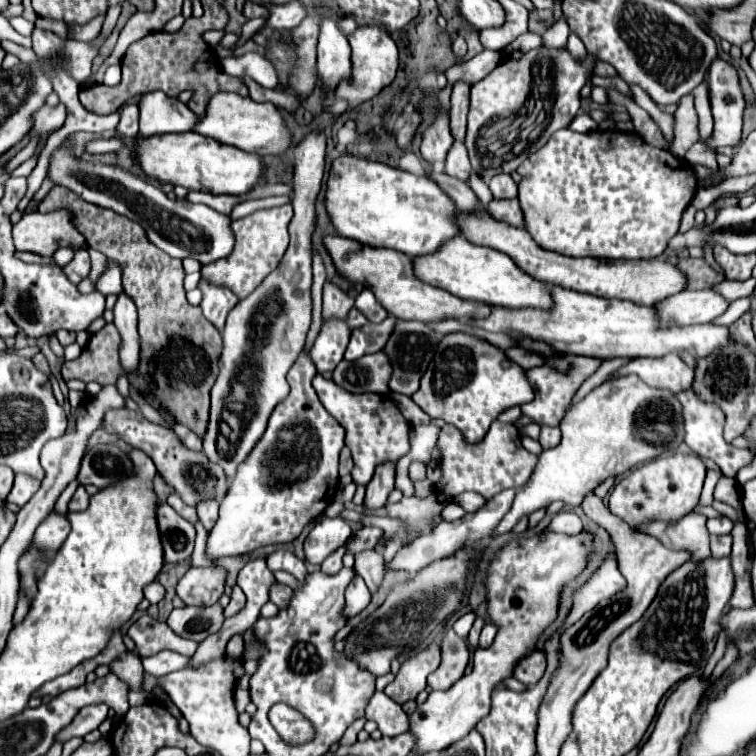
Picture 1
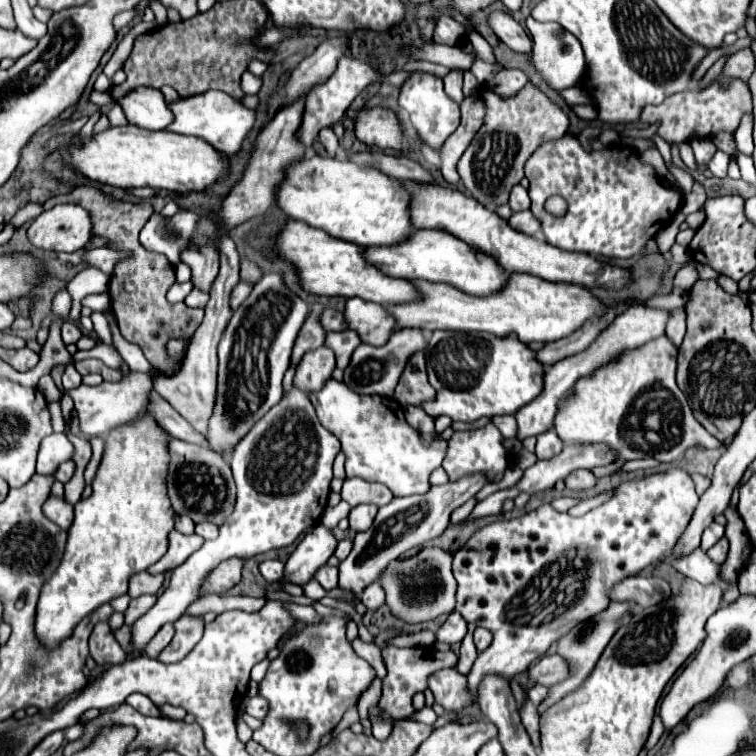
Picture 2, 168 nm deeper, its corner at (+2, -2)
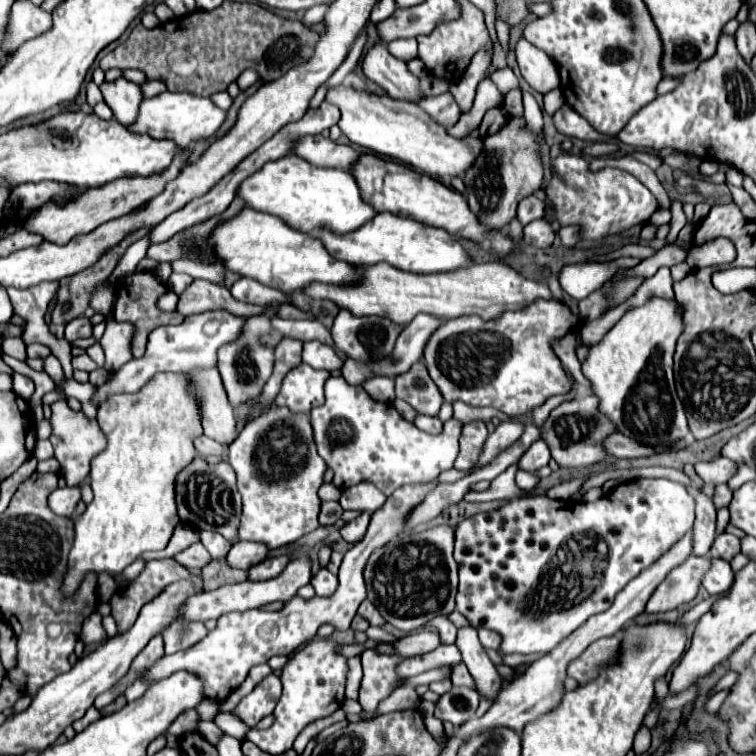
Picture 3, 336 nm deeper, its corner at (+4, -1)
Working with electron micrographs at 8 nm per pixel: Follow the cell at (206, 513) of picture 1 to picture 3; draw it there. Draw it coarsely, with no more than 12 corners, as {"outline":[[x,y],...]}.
{"outline":[[201,530],[201,542],[213,558],[225,558],[231,542]]}

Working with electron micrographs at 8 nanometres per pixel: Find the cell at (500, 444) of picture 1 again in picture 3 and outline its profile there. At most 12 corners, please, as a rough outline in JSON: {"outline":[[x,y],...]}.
{"outline":[[485,422],[463,426],[457,470],[469,470],[487,438]]}

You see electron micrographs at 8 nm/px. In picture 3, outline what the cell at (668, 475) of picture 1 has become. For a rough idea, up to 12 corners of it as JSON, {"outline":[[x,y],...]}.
{"outline":[[667,478],[455,528],[457,610],[547,654],[695,522]]}

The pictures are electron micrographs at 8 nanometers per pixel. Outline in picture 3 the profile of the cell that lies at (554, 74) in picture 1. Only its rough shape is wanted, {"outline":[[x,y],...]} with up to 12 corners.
{"outline":[[525,118],[485,138],[463,176],[483,226],[505,230],[539,190],[543,162]]}

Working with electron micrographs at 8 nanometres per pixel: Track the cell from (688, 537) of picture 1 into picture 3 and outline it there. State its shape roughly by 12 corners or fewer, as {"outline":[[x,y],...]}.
{"outline":[[713,560],[703,578],[711,596],[723,594],[733,584],[729,562]]}

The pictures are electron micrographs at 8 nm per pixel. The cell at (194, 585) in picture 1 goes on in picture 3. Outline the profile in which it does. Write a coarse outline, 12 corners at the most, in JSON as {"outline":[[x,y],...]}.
{"outline":[[235,542],[227,554],[233,568],[249,570],[269,554],[259,542]]}

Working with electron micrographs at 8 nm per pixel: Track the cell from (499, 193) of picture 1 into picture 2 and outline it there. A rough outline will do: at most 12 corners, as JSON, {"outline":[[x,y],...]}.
{"outline":[[515,185],[509,195],[513,211],[529,209],[527,189]]}

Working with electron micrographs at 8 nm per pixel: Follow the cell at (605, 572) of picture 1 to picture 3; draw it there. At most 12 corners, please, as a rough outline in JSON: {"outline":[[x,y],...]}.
{"outline":[[689,556],[649,598],[645,612],[667,612],[697,596],[709,556]]}

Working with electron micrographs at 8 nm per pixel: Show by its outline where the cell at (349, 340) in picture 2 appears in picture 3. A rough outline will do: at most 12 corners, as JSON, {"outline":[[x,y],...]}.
{"outline":[[319,340],[303,342],[305,364],[339,370],[343,362]]}

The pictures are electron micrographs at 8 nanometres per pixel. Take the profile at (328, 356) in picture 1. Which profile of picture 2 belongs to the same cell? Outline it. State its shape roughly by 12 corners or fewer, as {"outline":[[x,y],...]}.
{"outline":[[327,345],[307,351],[293,383],[305,393],[317,391],[335,369]]}

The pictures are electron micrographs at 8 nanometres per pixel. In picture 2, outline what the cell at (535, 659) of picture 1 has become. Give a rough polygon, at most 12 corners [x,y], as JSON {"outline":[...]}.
{"outline":[[545,655],[527,671],[533,683],[551,687],[567,679],[565,659]]}

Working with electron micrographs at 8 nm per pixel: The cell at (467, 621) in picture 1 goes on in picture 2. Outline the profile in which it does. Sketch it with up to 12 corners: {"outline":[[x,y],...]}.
{"outline":[[453,611],[437,631],[437,641],[453,645],[467,633],[467,621]]}

